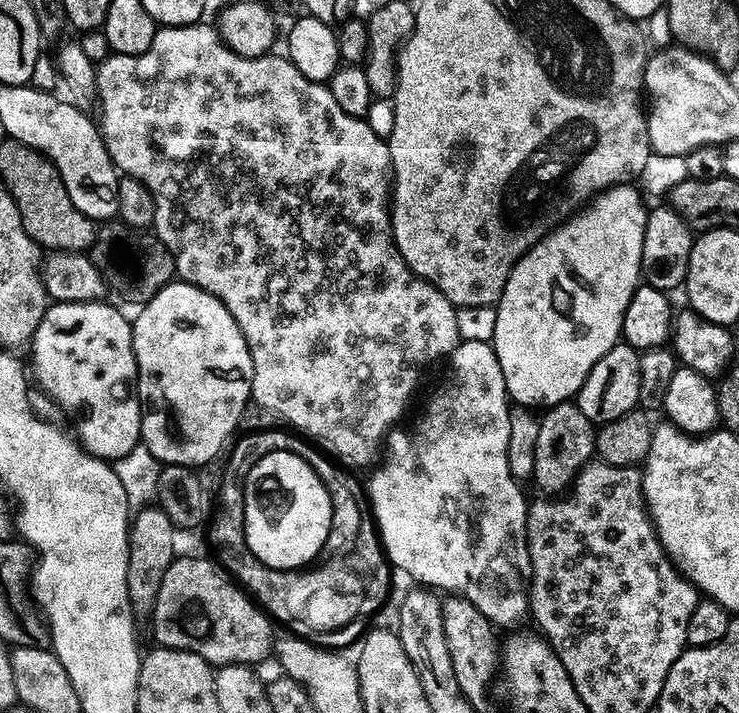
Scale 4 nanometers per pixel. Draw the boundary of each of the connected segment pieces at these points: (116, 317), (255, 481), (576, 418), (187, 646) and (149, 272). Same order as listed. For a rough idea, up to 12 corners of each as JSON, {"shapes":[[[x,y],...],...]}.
{"shapes":[[[49,303],[30,372],[74,436],[115,462],[141,443],[129,317]],[[299,451],[247,469],[244,537],[300,570],[325,551],[330,494]],[[574,402],[539,417],[533,481],[560,494],[593,459],[596,428]],[[177,555],[155,643],[260,666],[273,621],[215,559]],[[108,222],[92,264],[136,306],[173,283],[172,252],[155,234]]]}

